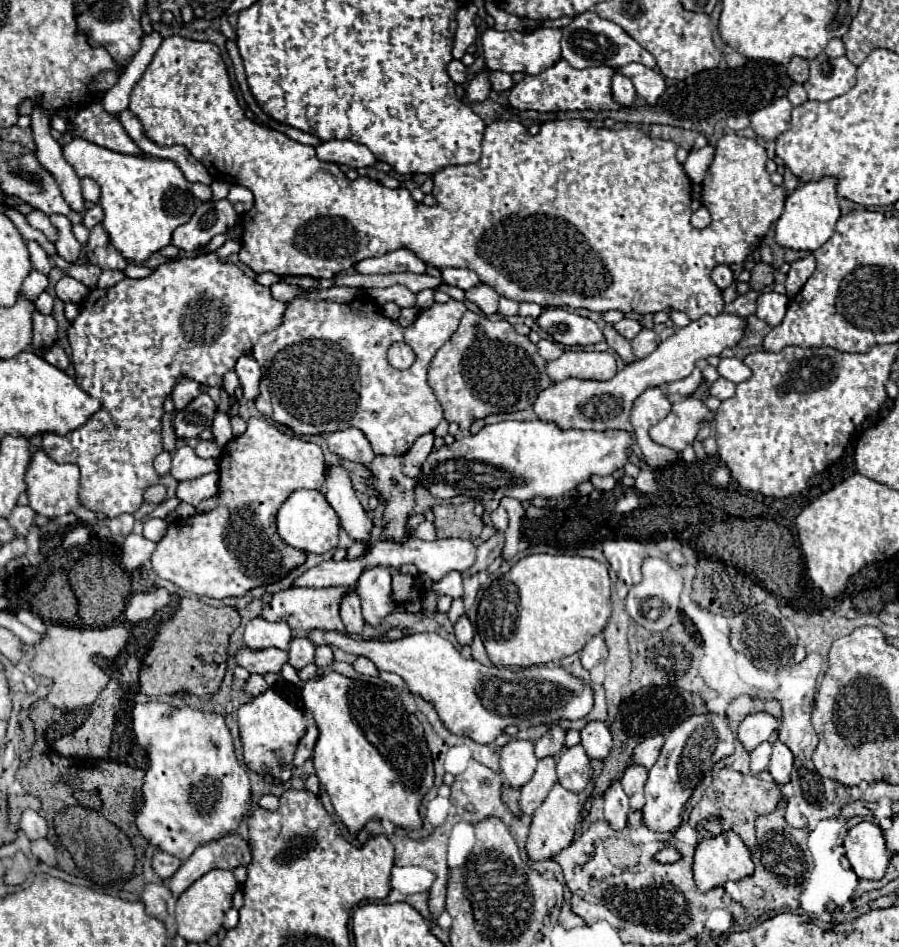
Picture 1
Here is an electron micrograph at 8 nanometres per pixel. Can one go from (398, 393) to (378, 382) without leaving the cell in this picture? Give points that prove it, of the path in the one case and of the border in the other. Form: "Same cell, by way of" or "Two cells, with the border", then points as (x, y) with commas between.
Same cell, by way of (383, 401)

